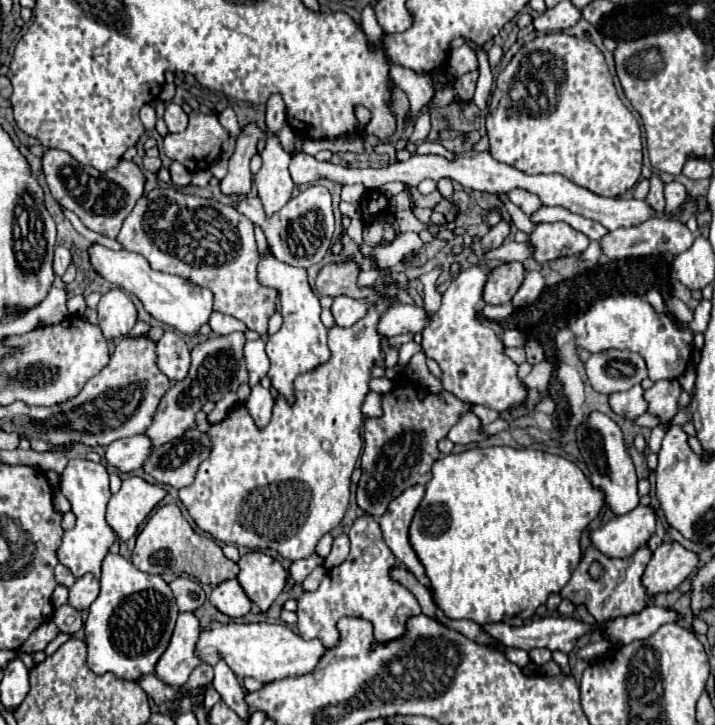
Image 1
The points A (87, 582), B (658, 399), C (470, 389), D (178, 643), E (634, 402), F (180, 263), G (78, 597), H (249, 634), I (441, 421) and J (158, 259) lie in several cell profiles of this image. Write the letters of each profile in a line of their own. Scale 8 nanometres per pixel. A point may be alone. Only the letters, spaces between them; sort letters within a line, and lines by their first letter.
A G
B
C
D
E
F J
H
I

